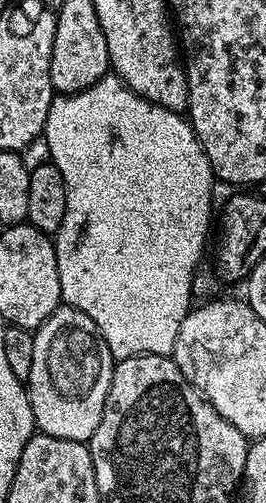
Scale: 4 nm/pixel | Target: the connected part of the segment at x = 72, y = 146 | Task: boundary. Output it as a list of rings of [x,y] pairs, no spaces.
[[[108,72],[96,84],[80,92],[55,97],[54,103],[48,108],[44,137],[50,149],[49,161],[53,162],[56,168],[60,168],[60,176],[64,176],[64,188],[68,192],[68,208],[64,208],[64,224],[60,224],[58,233],[53,239],[60,272],[60,292],[64,296],[65,305],[74,306],[80,312],[84,312],[84,316],[92,316],[92,324],[100,328],[100,336],[104,336],[116,360],[141,354],[173,355],[176,332],[180,332],[184,316],[192,309],[190,298],[192,299],[194,291],[194,275],[199,269],[198,261],[202,258],[202,249],[206,246],[210,226],[212,234],[210,189],[213,188],[214,182],[216,183],[216,175],[204,148],[198,143],[198,137],[194,135],[194,127],[179,111],[169,110],[160,104],[144,100],[139,94],[127,88],[117,74]]]

